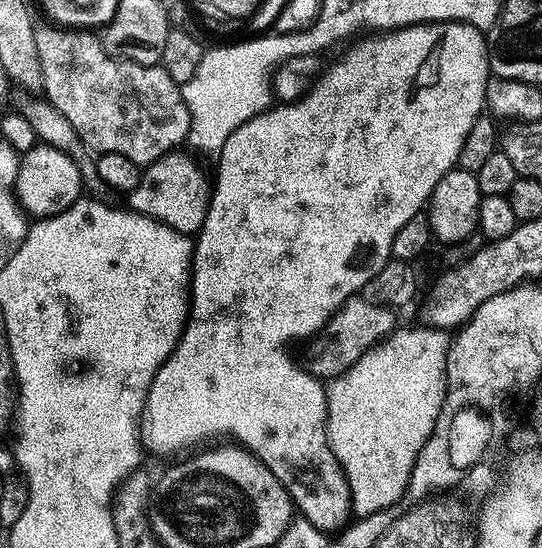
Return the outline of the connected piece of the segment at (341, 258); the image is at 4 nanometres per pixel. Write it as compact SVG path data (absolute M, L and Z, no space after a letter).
M434 22L431 24L417 24L415 26L402 26L395 30L385 30L376 32L371 35L373 38L364 38L361 42L353 41L348 51L341 56L340 62L336 62L332 67L325 69L312 82L310 89L306 94L299 97L295 102L285 102L283 104L273 105L271 108L263 110L258 116L254 116L250 120L246 120L246 124L242 124L235 132L226 140L226 144L218 152L220 158L220 167L216 170L216 178L214 174L214 185L212 186L212 203L208 205L206 212L206 220L200 233L195 235L194 249L192 252L192 269L190 271L190 309L188 311L188 320L184 328L184 333L180 335L180 343L172 349L172 355L163 362L158 368L158 372L154 376L154 380L148 389L148 398L144 402L144 413L141 419L141 437L145 447L148 446L152 450L170 450L172 448L180 450L183 446L188 446L191 442L196 442L199 438L208 438L211 434L233 434L235 441L240 443L244 448L251 451L261 461L268 466L270 472L274 472L274 476L288 490L288 495L292 498L295 509L298 511L299 517L305 518L310 524L314 524L314 528L325 532L336 532L341 528L347 527L352 514L352 497L350 496L350 488L348 481L344 475L344 469L338 464L338 460L334 456L334 452L328 443L328 396L326 386L319 378L315 378L313 374L309 374L303 365L298 364L288 355L288 338L304 338L311 339L320 333L324 326L332 318L332 314L336 309L345 302L347 298L359 295L364 289L364 285L371 280L372 277L378 276L383 270L383 266L392 258L392 241L394 236L398 236L398 228L402 228L402 224L406 224L406 220L410 220L415 214L421 213L427 207L428 200L431 198L434 188L438 184L438 180L442 180L442 176L446 176L448 170L453 169L460 161L460 153L462 152L462 144L466 141L466 132L470 132L470 128L474 128L474 120L478 120L485 113L486 107L484 97L486 96L486 84L490 77L488 68L488 47L485 31L480 30L477 26L471 26L469 22Z

